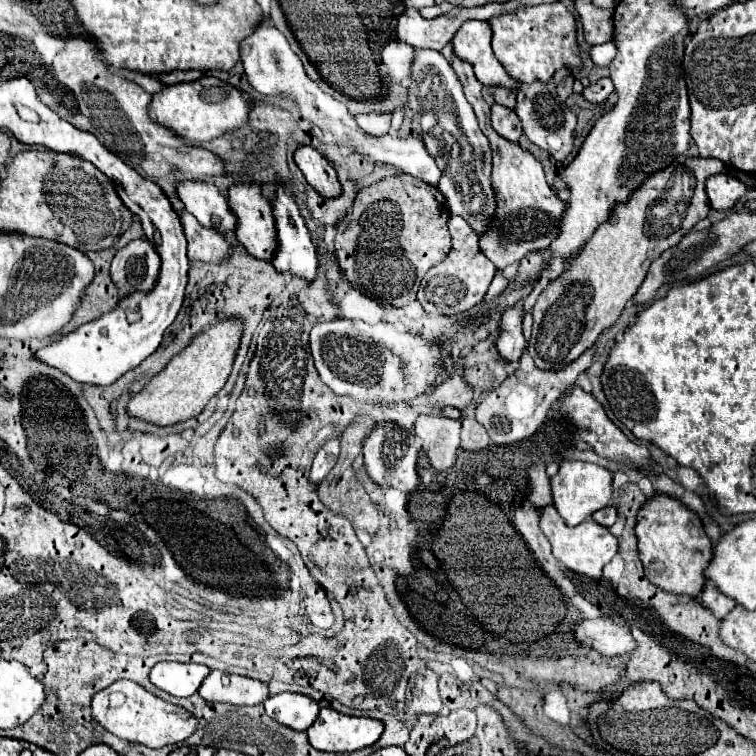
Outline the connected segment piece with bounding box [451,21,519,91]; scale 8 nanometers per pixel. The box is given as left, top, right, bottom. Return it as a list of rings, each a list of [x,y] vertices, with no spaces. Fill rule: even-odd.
[[[485,21],[463,23],[461,29],[451,39],[453,53],[461,61],[467,61],[473,65],[475,77],[485,87],[505,87],[505,89],[517,91],[519,89],[517,81],[509,77],[507,71],[499,65],[489,43],[491,43],[491,29]]]

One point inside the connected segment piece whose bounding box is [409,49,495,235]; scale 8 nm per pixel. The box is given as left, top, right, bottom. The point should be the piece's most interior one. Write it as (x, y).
(463, 154)

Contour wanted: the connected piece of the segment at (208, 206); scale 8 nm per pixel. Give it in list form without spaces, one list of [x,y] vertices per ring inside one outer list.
[[[185,179],[177,183],[177,197],[183,201],[185,209],[197,217],[197,221],[205,227],[215,227],[219,233],[225,229],[235,229],[237,219],[233,217],[227,199],[219,193],[219,189],[205,181]]]

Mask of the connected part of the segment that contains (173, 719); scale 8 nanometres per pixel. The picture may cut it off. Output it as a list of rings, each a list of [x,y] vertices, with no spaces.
[[[117,679],[113,685],[97,691],[91,699],[91,715],[109,733],[125,739],[129,743],[139,743],[145,747],[165,747],[169,743],[183,743],[197,727],[197,719],[179,705],[165,703],[153,693],[145,691],[141,685],[129,679]]]

